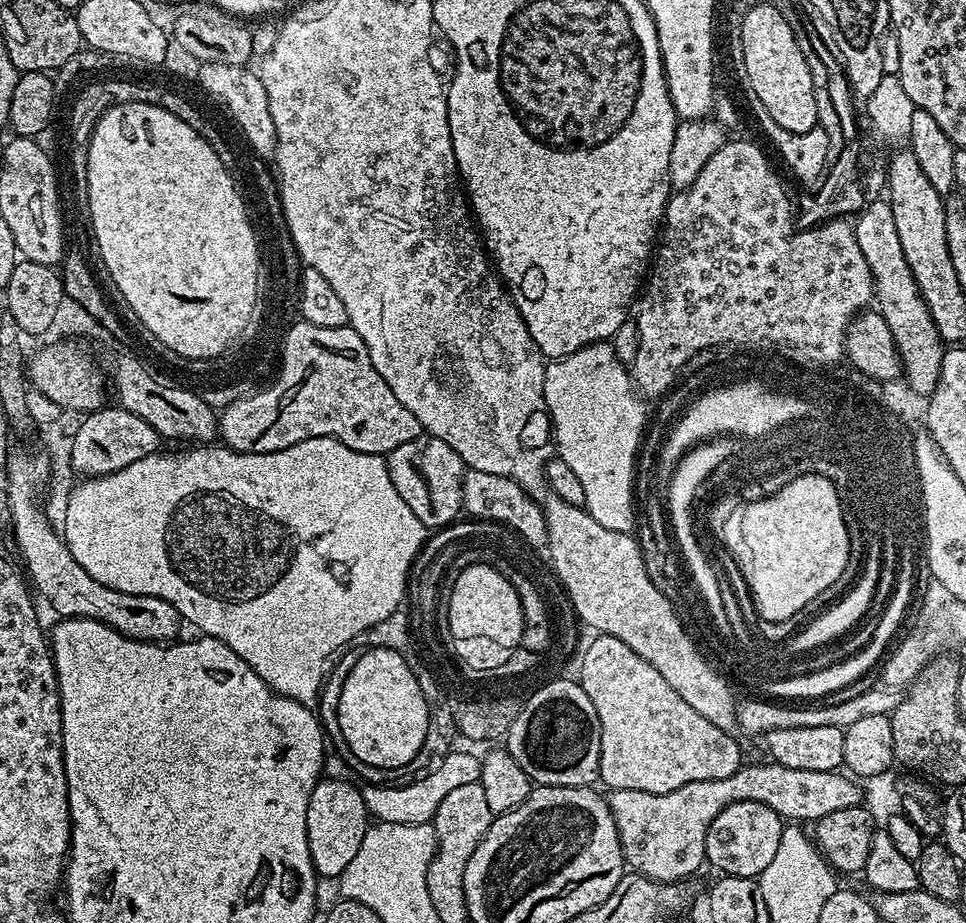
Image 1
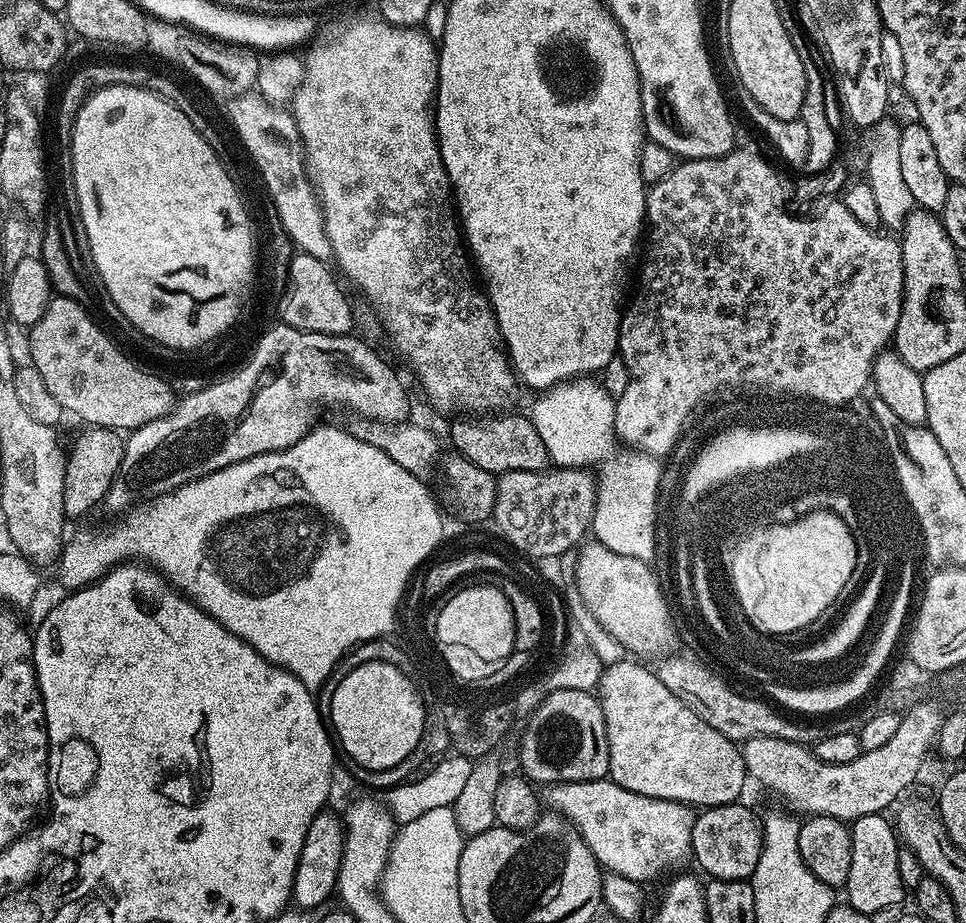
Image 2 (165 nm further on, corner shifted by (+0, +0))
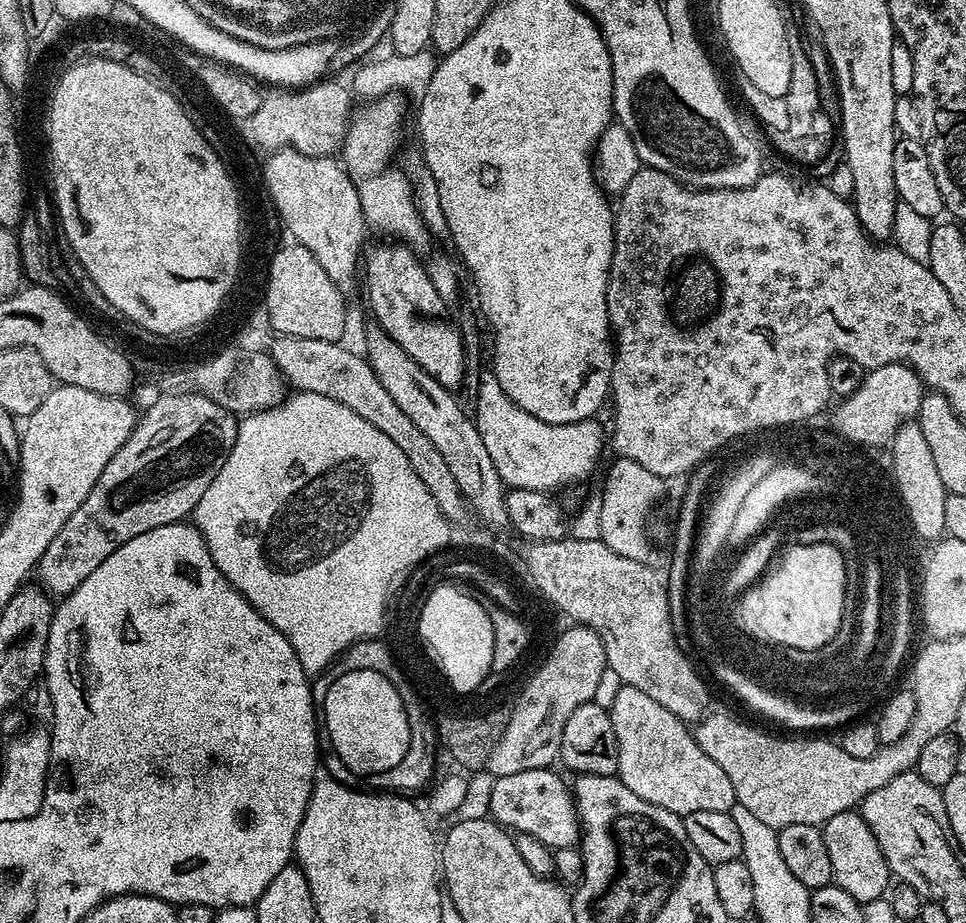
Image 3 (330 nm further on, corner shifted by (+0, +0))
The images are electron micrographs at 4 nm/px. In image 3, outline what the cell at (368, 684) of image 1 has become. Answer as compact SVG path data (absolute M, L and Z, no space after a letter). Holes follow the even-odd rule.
M354 670L337 678L322 705L322 724L328 727L328 740L336 751L333 752L335 759L344 762L355 774L361 777L364 775L364 778L371 778L374 774L385 773L398 766L398 762L406 758L406 750L410 746L410 722L406 706L395 686L374 670Z

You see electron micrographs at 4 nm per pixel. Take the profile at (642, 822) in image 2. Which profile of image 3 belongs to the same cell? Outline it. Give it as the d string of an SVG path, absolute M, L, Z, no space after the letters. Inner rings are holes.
M546 767L538 770L522 770L522 774L506 774L495 777L492 782L488 811L491 819L495 820L497 824L513 833L525 832L530 834L534 838L538 838L538 842L542 842L550 850L571 849L582 835L580 818L576 814L576 801L569 785L563 784L559 774L552 771L551 767Z

